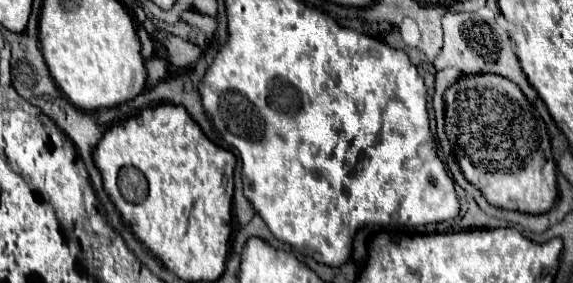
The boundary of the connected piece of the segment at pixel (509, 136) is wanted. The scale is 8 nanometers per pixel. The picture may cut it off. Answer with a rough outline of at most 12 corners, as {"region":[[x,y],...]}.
{"region":[[501,75],[447,93],[461,171],[503,209],[557,201],[545,121]]}

